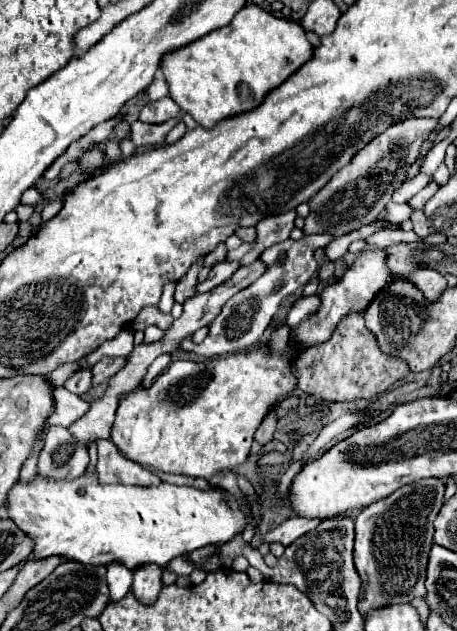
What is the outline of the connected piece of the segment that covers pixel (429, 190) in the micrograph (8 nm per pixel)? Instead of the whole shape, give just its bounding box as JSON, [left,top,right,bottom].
[408,180,440,209]

